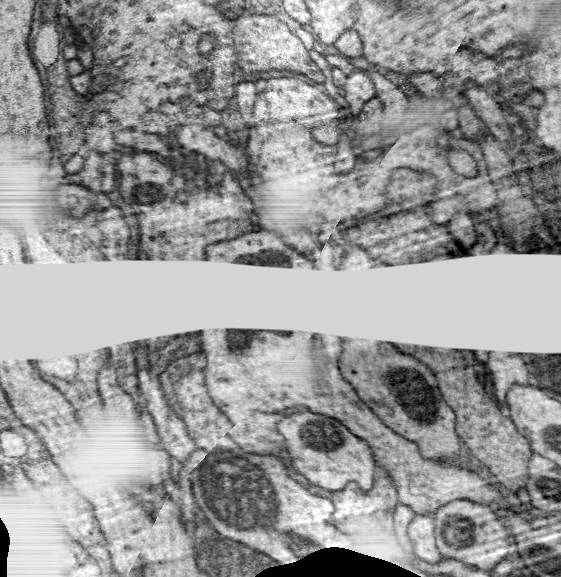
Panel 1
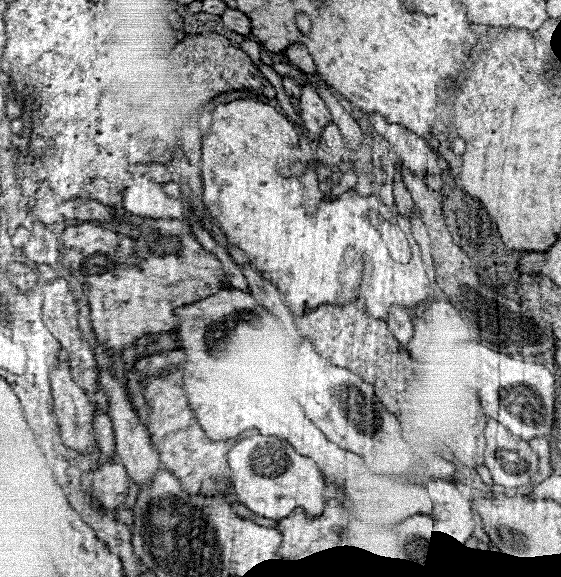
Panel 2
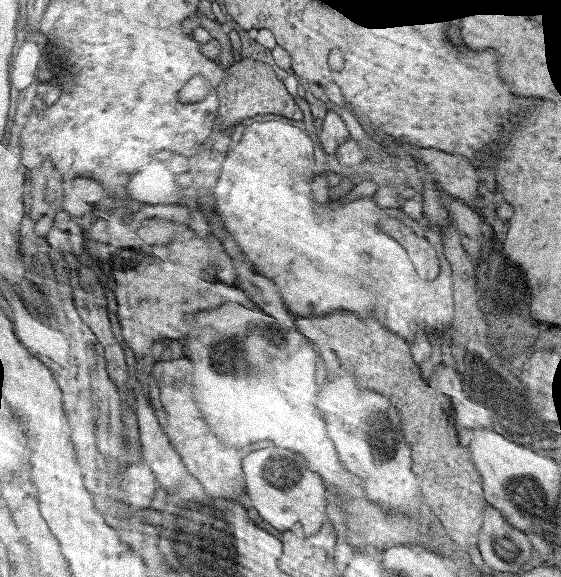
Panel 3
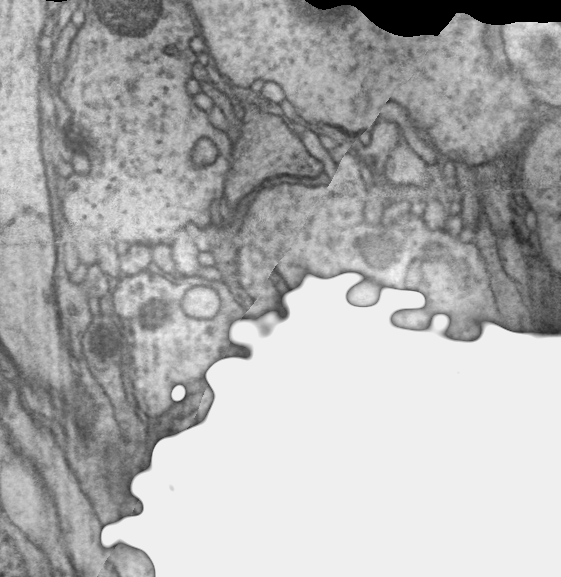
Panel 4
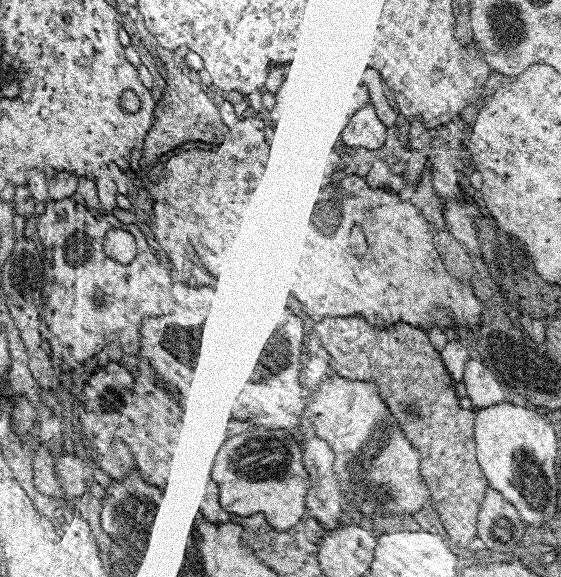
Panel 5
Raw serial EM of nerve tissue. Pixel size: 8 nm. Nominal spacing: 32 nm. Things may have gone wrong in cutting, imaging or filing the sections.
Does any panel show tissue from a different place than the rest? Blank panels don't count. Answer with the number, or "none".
none

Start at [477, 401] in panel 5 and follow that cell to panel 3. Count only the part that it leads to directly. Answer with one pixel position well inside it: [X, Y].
[471, 411]

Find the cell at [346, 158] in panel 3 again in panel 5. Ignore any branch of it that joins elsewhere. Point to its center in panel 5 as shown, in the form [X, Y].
[360, 130]

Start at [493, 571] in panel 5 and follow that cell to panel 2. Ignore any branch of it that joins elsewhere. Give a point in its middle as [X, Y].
[533, 535]

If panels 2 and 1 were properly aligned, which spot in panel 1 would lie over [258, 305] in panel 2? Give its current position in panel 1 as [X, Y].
[289, 245]

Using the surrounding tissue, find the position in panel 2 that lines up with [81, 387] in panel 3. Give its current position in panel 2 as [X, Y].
[41, 394]

